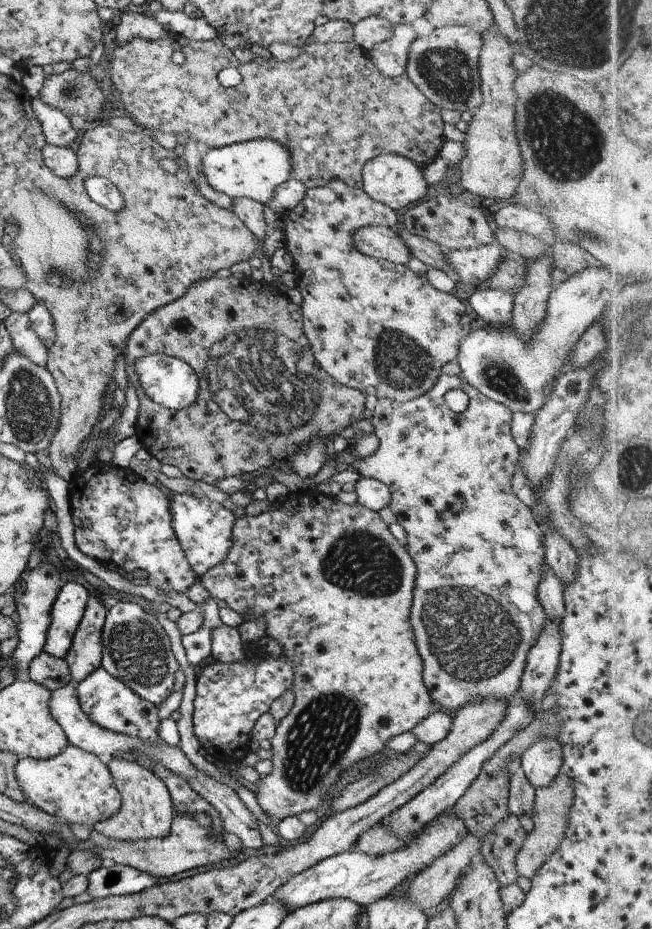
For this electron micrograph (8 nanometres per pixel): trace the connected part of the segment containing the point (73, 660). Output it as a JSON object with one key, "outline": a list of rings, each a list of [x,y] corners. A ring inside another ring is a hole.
{"outline":[[[88,595],[83,616],[72,636],[64,661],[68,664],[71,683],[89,676],[101,660],[101,629],[106,610],[98,598]]]}

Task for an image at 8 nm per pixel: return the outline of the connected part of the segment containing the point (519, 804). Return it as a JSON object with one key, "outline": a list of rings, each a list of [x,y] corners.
{"outline":[[[519,758],[508,764],[508,801],[506,807],[517,818],[521,814],[531,816],[534,811],[534,788],[521,772]]]}

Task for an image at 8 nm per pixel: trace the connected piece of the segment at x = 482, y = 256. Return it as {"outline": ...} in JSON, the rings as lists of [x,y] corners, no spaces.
{"outline":[[[493,242],[490,245],[483,245],[477,248],[454,250],[445,256],[446,263],[452,266],[453,274],[457,276],[455,281],[477,286],[483,280],[490,277],[494,273],[494,270],[497,270],[497,267],[504,258],[504,249],[497,242]]]}

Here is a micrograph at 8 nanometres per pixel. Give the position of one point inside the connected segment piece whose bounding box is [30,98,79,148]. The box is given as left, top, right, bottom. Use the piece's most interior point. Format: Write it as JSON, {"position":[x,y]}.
{"position":[57,131]}

